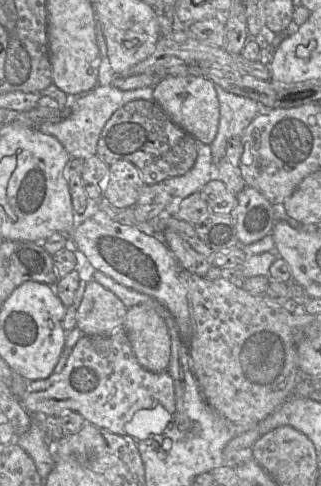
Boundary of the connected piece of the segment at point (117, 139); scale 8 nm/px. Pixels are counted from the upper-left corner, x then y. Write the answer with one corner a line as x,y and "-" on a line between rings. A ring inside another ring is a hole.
133,100
119,108
100,134
96,155
107,165
118,160
134,164
146,185
187,173
197,159
197,141
176,125
154,100

